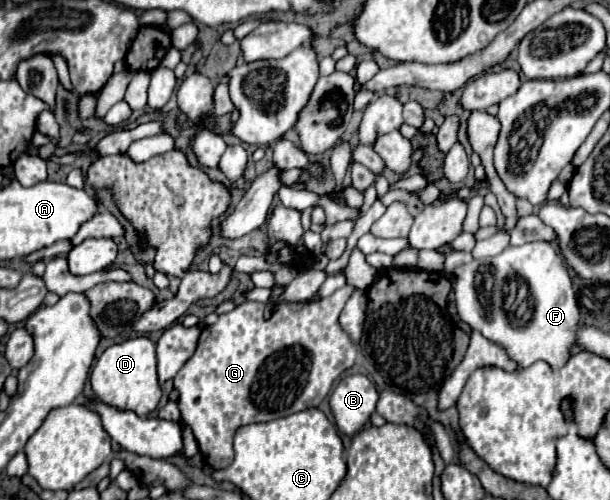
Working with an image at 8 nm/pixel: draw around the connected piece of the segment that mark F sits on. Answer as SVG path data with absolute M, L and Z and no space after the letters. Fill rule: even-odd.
M533 241L519 247L509 245L497 257L473 259L471 263L465 263L451 273L451 283L461 321L465 321L471 329L481 331L493 343L501 345L509 353L509 357L517 361L519 367L529 367L539 359L551 363L551 367L561 367L563 363L567 363L569 347L573 343L579 321L579 307L571 277L563 265L563 257L551 243ZM509 275L511 279L507 279ZM527 287L531 295L527 295ZM511 323L525 325L513 327Z

